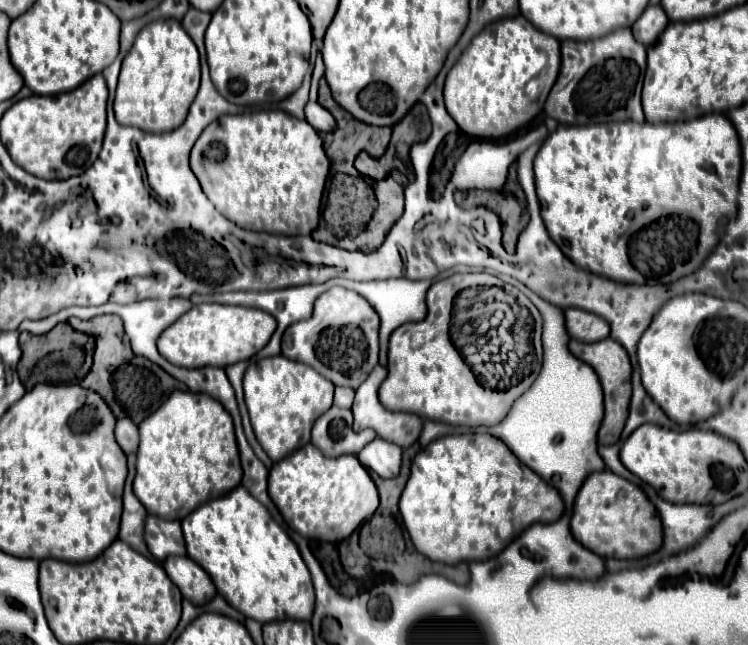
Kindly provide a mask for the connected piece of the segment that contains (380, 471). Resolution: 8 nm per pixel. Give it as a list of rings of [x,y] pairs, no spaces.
[[[374,438],[356,456],[366,468],[374,470],[380,478],[394,478],[400,472],[402,448],[388,440]]]

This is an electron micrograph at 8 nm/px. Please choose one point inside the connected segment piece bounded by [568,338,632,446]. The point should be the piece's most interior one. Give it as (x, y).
(607, 357)

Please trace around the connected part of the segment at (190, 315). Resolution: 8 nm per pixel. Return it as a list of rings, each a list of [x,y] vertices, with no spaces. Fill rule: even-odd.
[[[198,304],[160,334],[158,352],[176,366],[224,368],[254,356],[260,348],[264,348],[264,344],[268,344],[274,330],[276,320],[272,320],[272,316],[264,310],[228,304]]]

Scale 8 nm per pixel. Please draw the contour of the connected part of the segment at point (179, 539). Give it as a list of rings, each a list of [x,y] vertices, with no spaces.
[[[158,516],[144,518],[144,542],[156,560],[166,560],[166,556],[184,556],[186,544],[178,520],[164,520]]]

